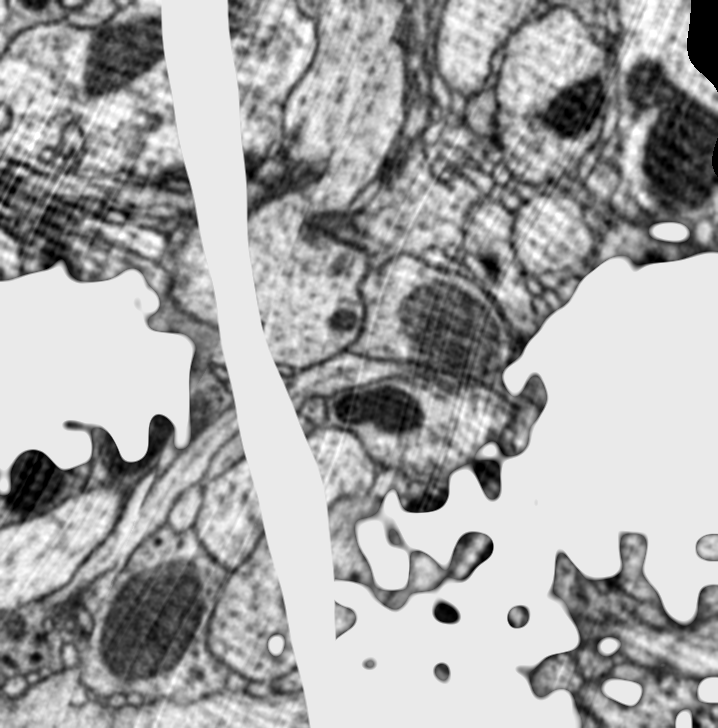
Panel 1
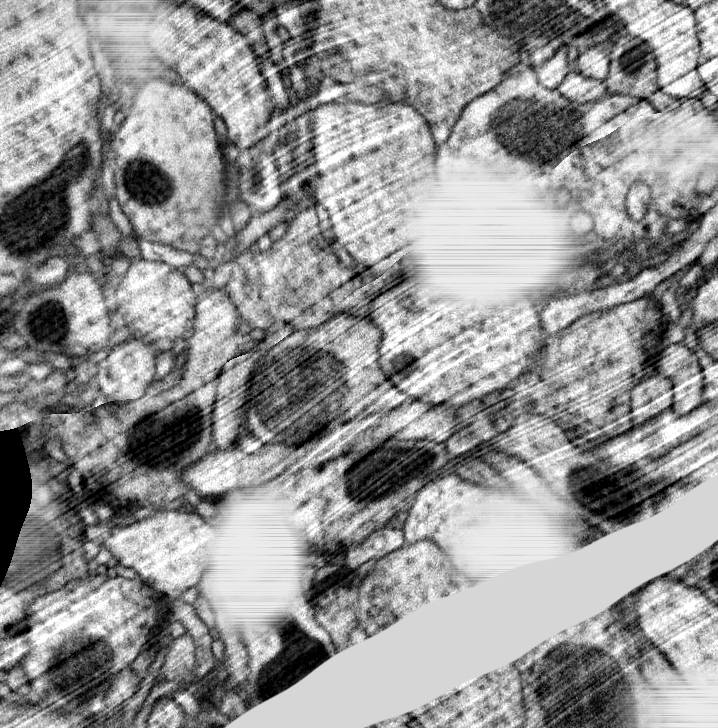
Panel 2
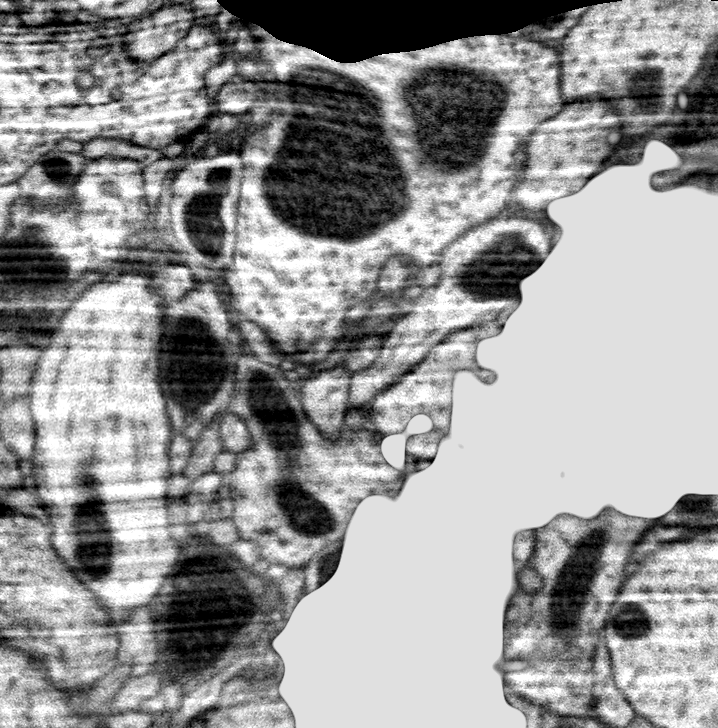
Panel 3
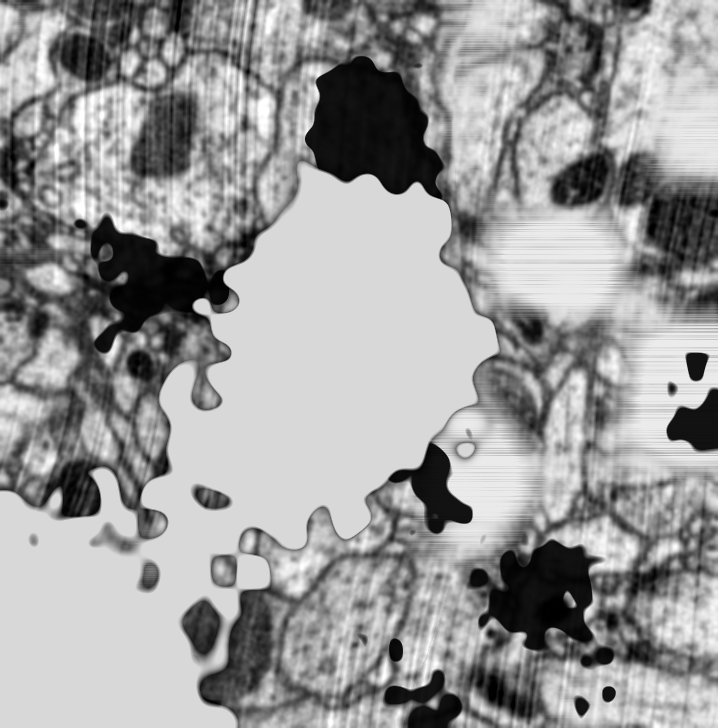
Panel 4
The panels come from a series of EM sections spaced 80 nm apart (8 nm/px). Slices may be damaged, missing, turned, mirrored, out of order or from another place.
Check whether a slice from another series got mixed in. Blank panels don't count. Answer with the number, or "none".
3

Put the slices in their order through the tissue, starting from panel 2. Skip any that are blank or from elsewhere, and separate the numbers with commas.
2, 1, 4

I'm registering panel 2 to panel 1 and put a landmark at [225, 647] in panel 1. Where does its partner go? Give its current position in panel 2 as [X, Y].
[509, 724]

